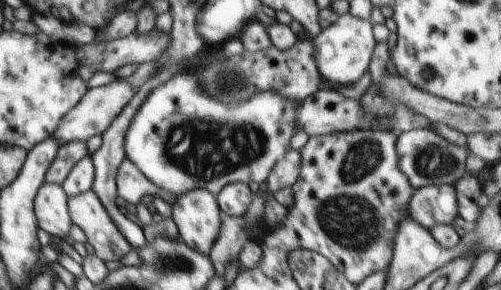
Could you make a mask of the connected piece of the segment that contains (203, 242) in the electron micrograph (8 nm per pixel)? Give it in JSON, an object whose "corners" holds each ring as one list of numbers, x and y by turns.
{"corners":[[195,189,178,195,171,219,187,246,208,255,220,233,222,213,214,194]]}

